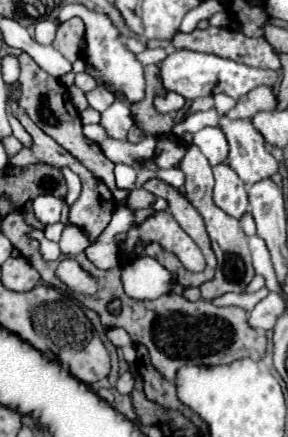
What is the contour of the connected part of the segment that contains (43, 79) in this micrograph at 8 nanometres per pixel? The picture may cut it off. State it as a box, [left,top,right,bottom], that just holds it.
[18,52,130,206]

